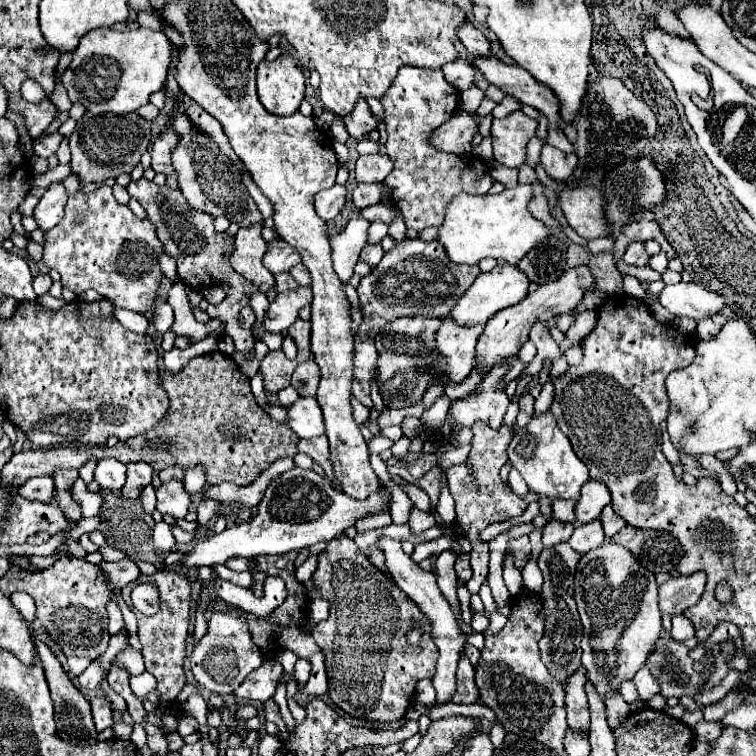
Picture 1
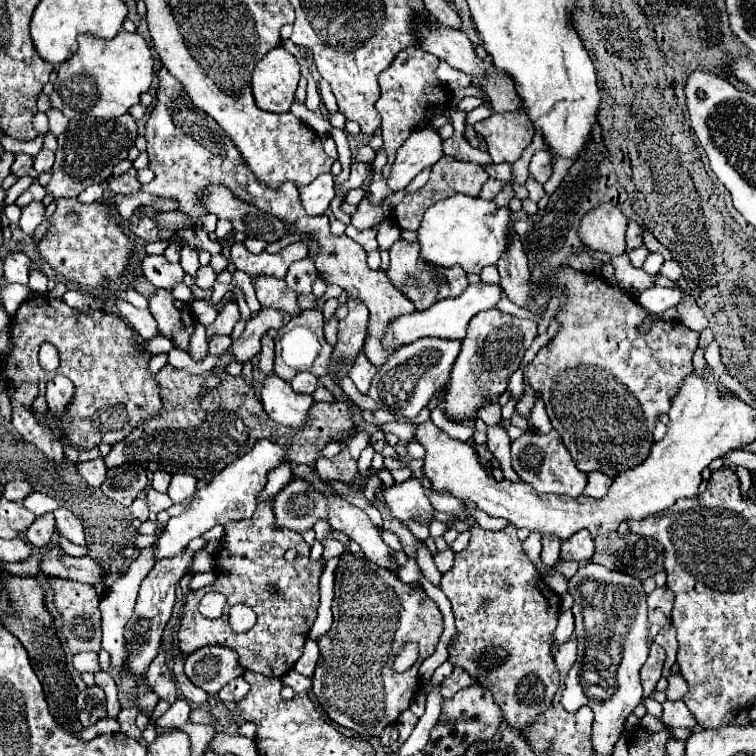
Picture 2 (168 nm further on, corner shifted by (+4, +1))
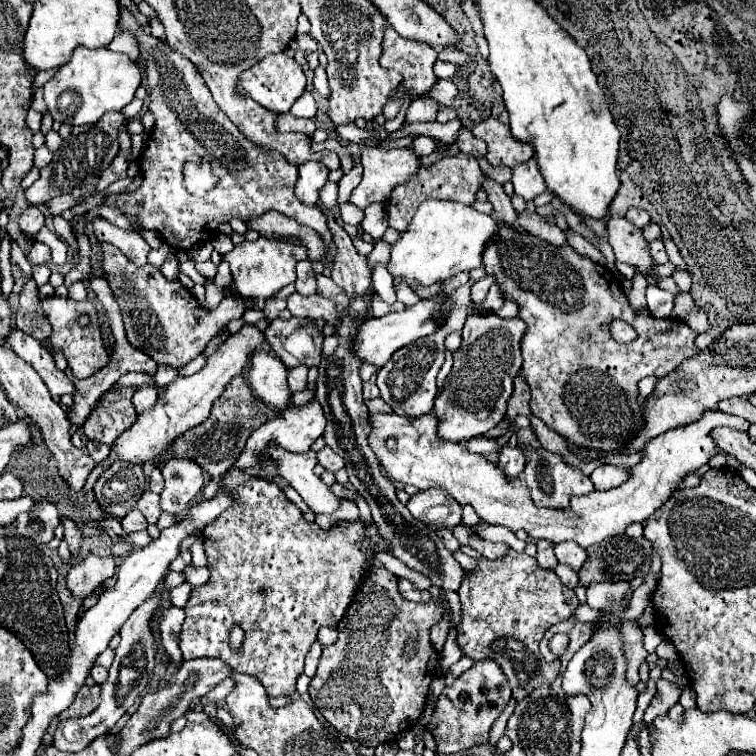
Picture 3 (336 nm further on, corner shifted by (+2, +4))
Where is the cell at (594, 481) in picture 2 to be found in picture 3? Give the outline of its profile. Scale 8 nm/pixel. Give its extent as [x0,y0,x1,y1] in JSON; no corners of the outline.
[590,464,628,490]

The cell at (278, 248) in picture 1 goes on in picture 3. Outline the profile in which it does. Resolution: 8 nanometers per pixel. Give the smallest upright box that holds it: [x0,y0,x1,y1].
[224,238,308,298]

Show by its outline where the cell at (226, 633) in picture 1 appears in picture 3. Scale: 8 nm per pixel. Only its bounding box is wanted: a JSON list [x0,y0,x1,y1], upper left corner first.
[120,658,234,754]

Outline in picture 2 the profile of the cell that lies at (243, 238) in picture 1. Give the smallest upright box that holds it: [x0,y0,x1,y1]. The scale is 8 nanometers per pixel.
[254,277,302,317]

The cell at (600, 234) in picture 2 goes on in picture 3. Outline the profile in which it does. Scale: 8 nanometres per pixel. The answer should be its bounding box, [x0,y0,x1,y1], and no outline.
[606,218,652,276]

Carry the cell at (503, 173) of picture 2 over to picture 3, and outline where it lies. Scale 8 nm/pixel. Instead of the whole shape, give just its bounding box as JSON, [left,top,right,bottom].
[456,128,486,158]

